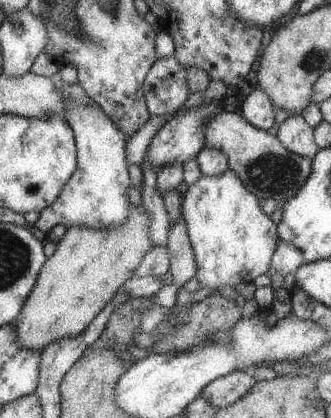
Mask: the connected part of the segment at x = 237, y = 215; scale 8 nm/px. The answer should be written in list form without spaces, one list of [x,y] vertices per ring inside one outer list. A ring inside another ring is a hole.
[[[229,167],[225,173],[216,176],[203,174],[199,181],[184,187],[185,195],[182,203],[183,216],[188,223],[188,232],[196,251],[199,271],[196,278],[201,282],[199,287],[219,287],[226,285],[245,290],[250,287],[251,281],[259,275],[268,274],[272,268],[272,259],[275,255],[280,235],[278,224],[271,219],[261,207],[261,199],[245,185],[237,172]]]

